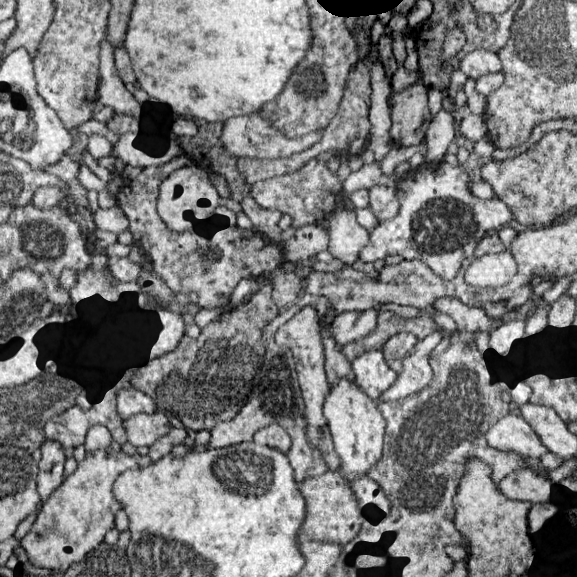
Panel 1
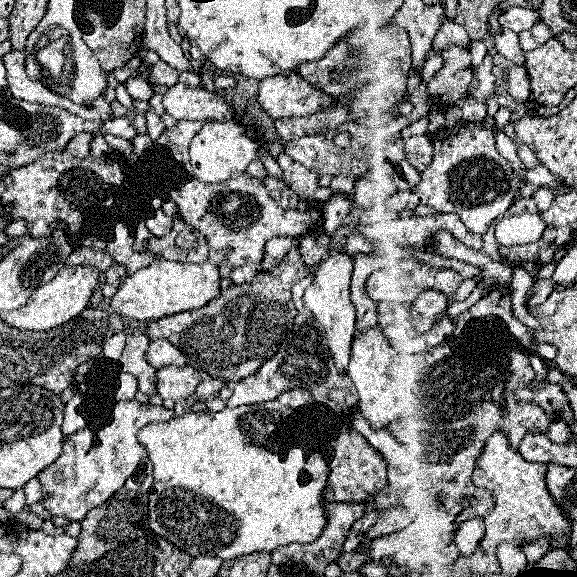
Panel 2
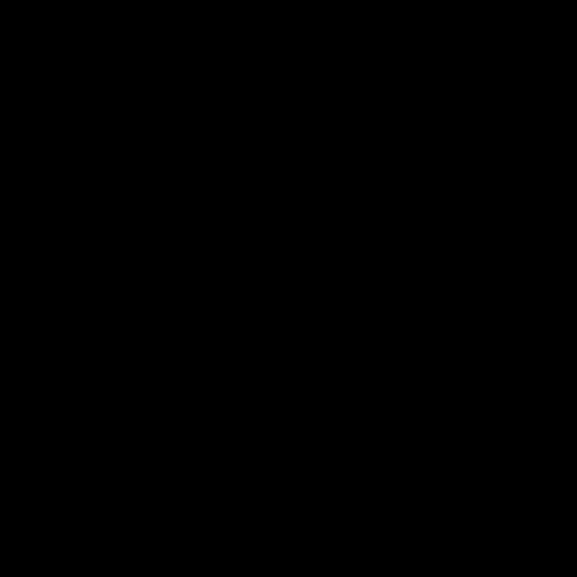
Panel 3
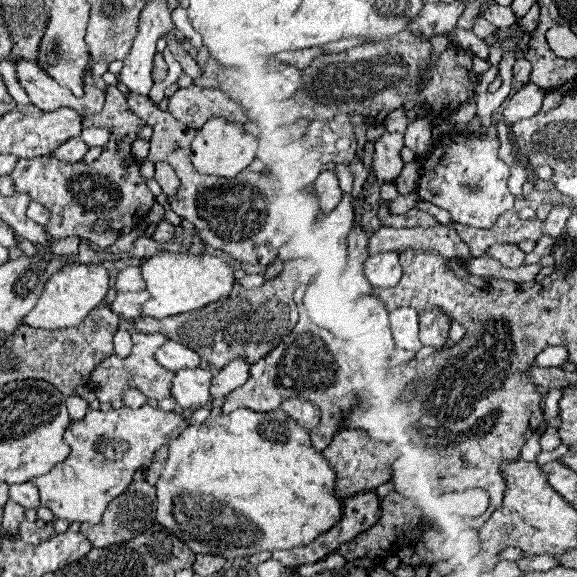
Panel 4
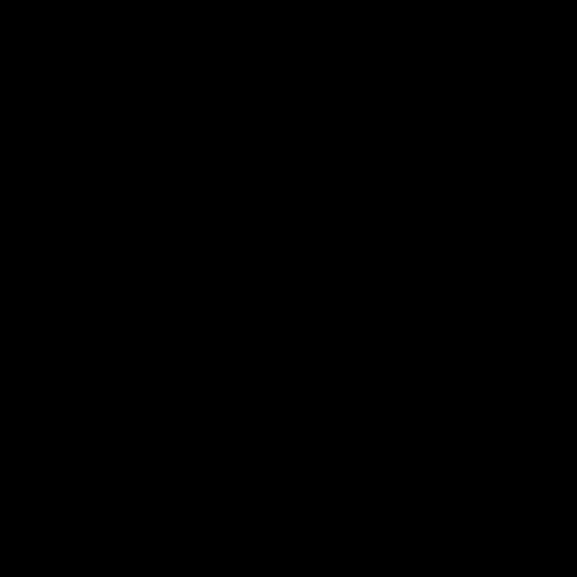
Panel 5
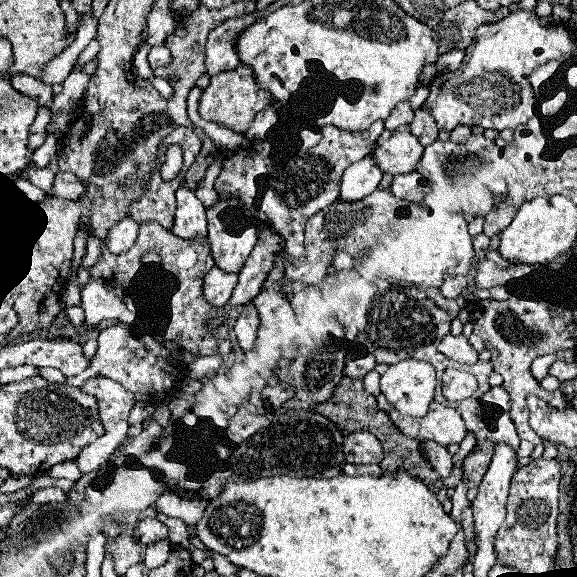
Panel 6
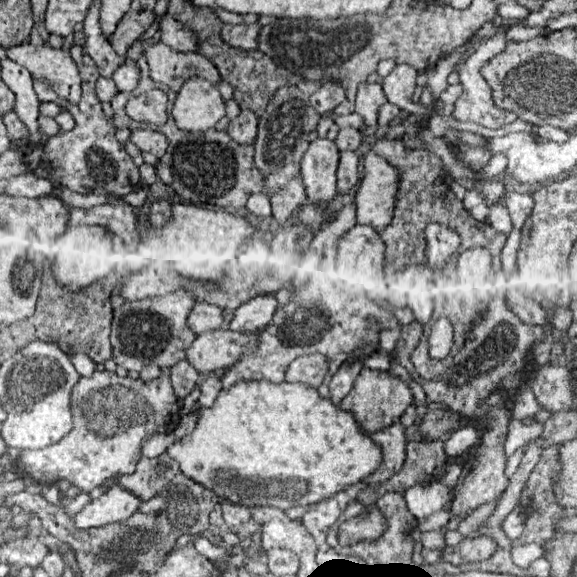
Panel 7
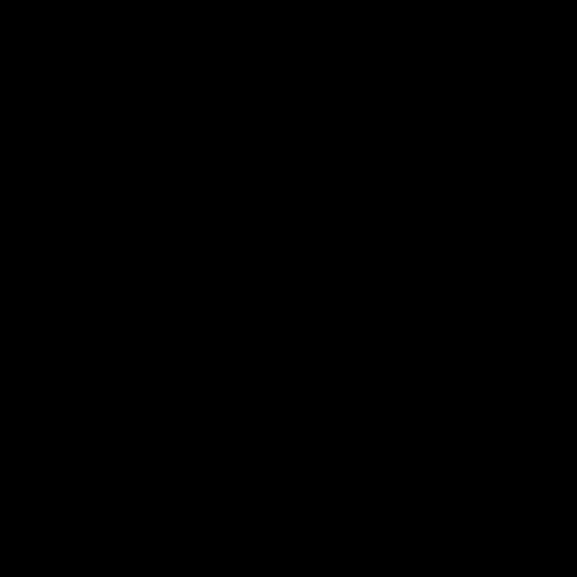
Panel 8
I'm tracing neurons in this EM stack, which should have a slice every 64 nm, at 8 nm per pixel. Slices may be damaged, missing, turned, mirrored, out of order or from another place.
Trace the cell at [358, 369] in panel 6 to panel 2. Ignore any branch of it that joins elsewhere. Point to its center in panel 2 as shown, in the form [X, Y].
[304, 183]

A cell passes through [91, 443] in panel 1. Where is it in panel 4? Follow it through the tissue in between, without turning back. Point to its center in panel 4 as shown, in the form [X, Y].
[134, 399]

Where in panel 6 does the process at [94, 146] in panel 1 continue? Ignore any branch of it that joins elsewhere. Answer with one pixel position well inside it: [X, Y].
[489, 508]

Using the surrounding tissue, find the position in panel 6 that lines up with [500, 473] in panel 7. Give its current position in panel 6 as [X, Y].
[108, 29]

